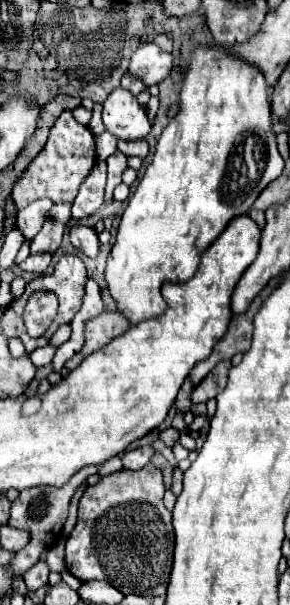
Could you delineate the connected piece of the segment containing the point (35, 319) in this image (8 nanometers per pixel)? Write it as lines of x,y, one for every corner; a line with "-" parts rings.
37,292
25,306
25,326
31,336
43,336
57,316
57,298
51,292

